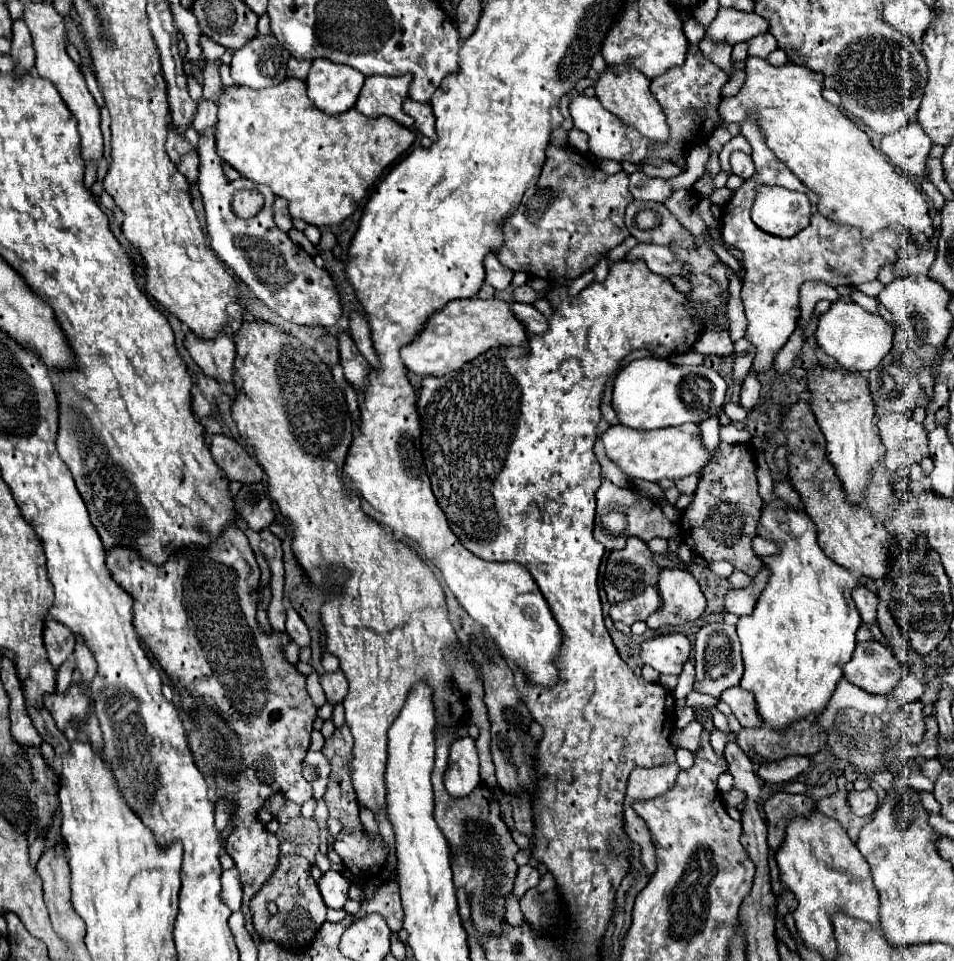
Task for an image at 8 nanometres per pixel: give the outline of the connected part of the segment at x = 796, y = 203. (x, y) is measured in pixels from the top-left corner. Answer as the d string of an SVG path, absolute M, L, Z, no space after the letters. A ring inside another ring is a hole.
M760 187L752 207L752 221L772 235L796 235L810 225L808 195L782 187Z

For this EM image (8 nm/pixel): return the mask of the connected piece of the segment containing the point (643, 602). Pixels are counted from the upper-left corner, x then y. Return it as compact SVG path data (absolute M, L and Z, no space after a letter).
M647 586L645 590L633 599L614 604L610 607L610 617L614 621L634 623L634 621L646 621L648 615L652 615L659 607L658 589Z

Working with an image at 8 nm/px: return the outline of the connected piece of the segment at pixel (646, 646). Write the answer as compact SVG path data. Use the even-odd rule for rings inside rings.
M674 633L674 635L660 635L650 637L640 645L640 659L644 665L650 665L658 673L680 675L682 665L690 657L690 641L688 637Z

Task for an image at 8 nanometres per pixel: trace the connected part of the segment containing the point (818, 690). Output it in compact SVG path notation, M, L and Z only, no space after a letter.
M774 501L762 509L758 535L774 541L780 547L780 553L764 557L764 563L770 567L770 581L760 593L752 615L740 617L736 625L744 659L744 677L740 687L754 695L760 721L770 729L784 733L792 723L808 719L810 715L818 717L828 707L836 683L842 677L842 665L850 661L856 647L856 631L862 619L850 593L854 585L860 583L848 569L834 563L818 547L816 525L812 519L804 511L790 509L784 501Z

